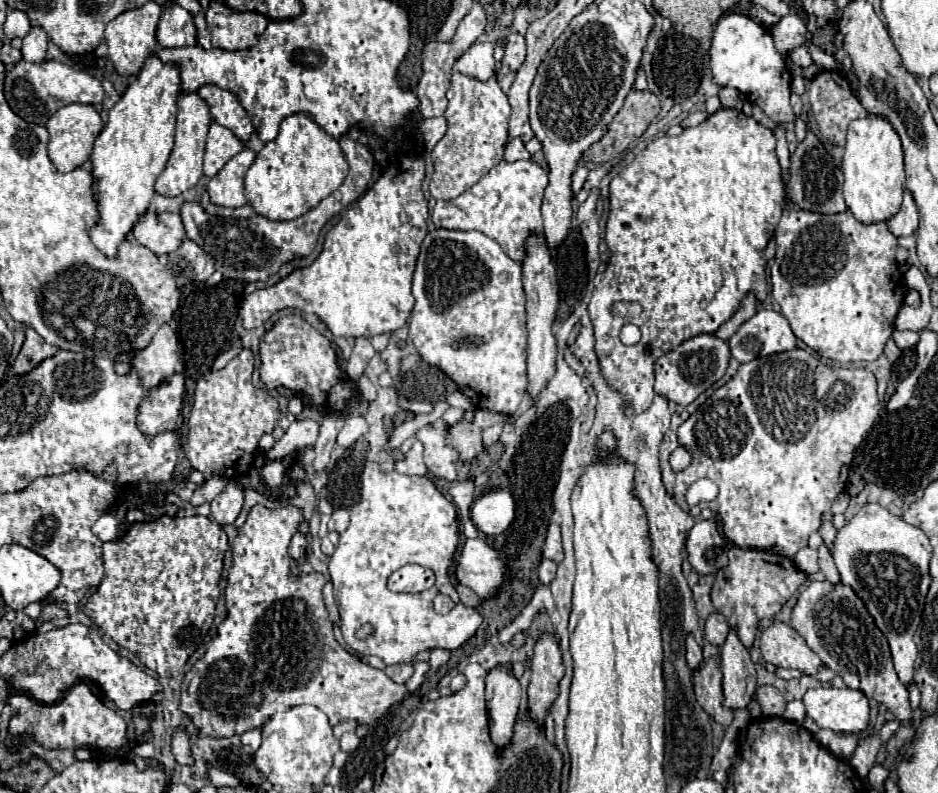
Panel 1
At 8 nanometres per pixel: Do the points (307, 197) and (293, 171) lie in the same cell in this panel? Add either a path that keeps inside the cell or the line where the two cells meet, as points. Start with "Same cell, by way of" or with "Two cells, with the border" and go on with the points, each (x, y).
Same cell, by way of (306, 183)

